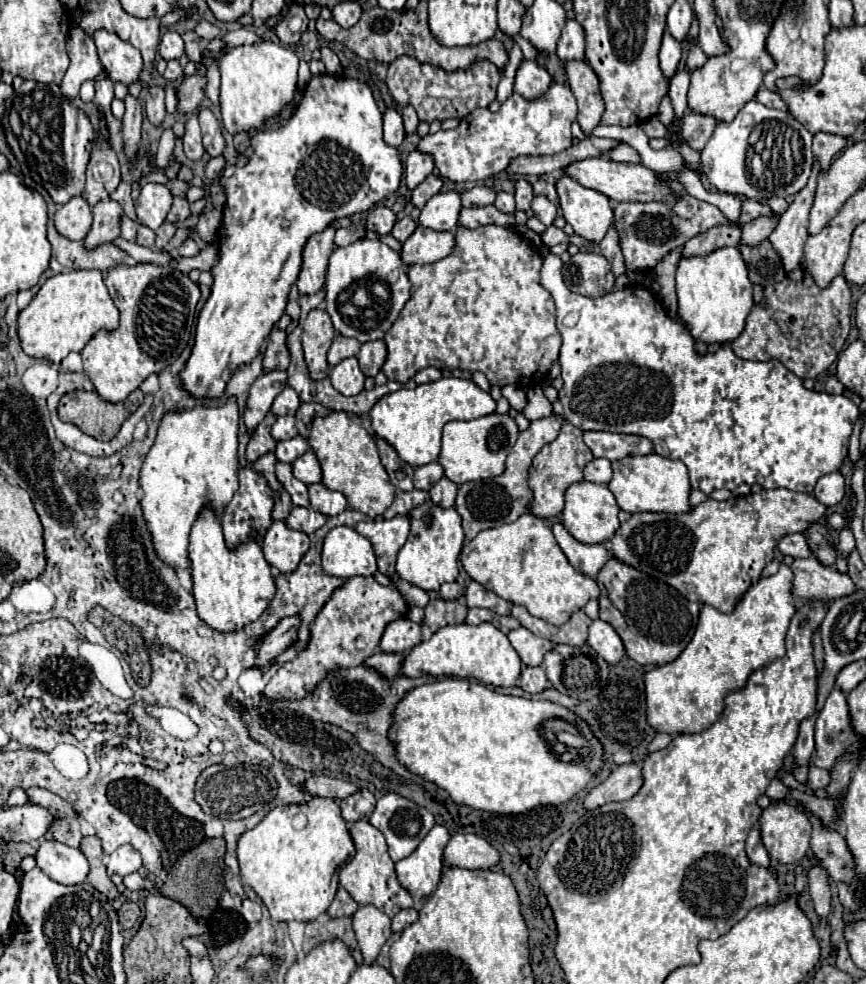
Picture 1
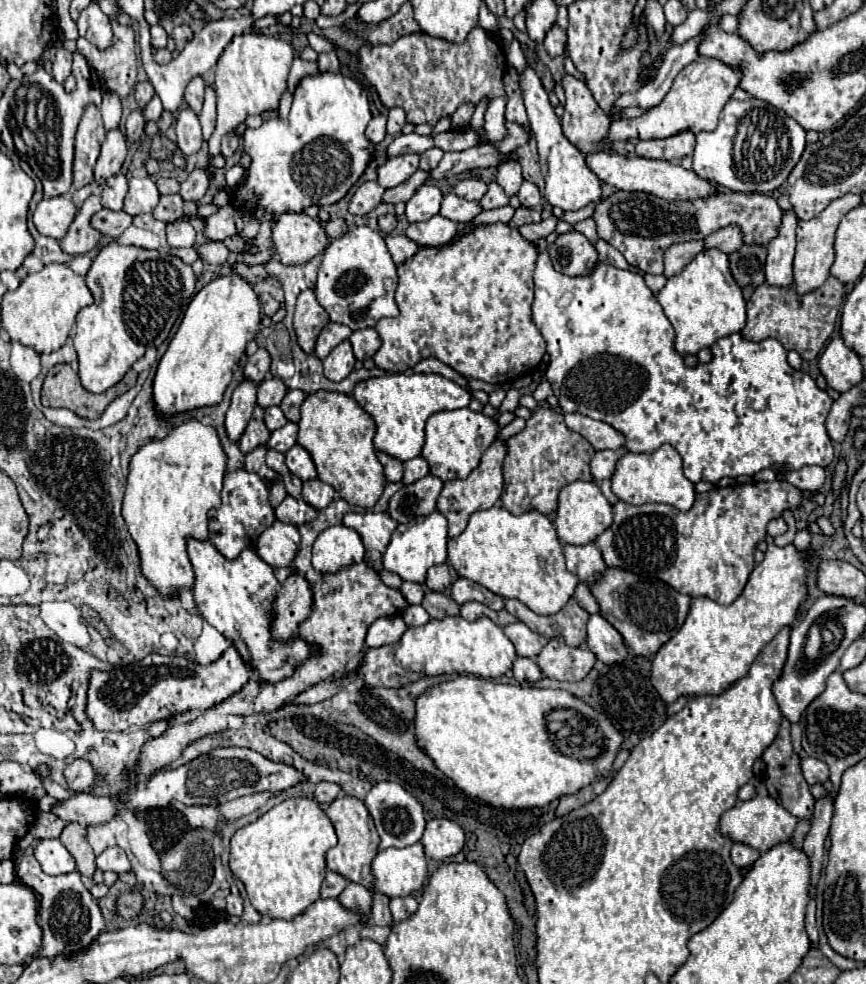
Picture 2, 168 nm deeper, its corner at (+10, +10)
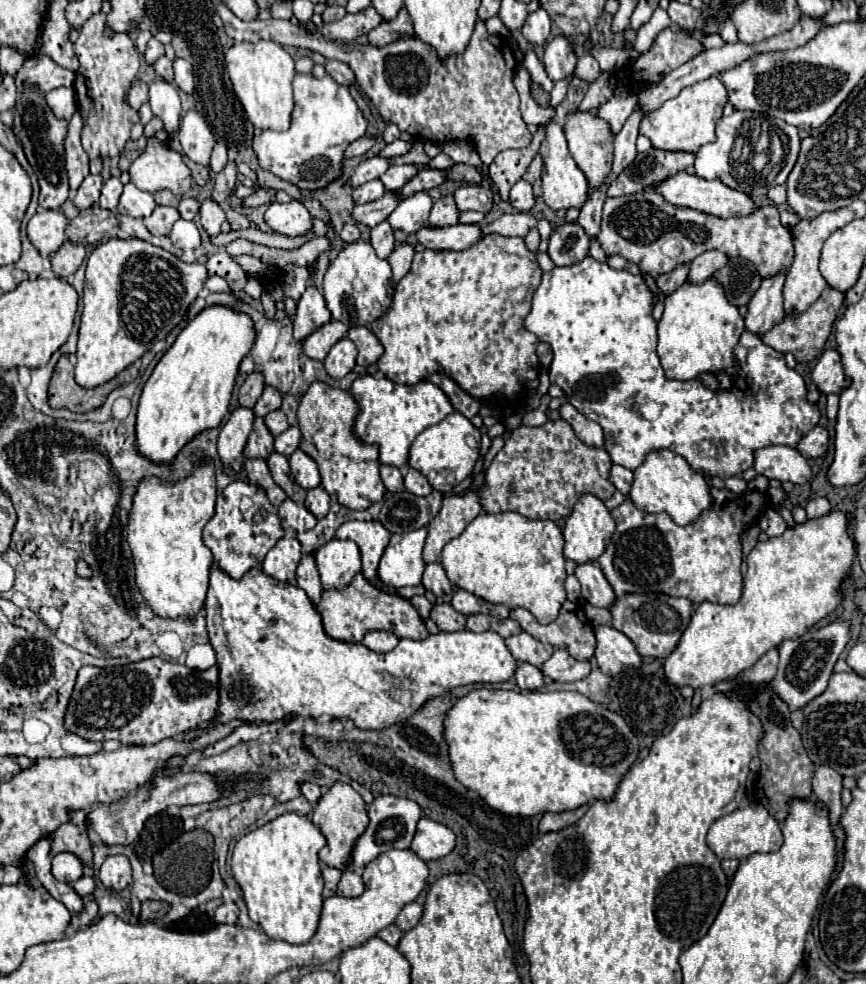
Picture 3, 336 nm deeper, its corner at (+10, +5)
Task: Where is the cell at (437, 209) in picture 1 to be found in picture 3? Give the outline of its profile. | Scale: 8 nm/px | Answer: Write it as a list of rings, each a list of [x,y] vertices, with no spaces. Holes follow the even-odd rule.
[[[415,193],[403,199],[397,209],[387,217],[391,229],[401,229],[403,233],[417,233],[427,225],[429,211],[433,207],[433,199],[427,193]]]

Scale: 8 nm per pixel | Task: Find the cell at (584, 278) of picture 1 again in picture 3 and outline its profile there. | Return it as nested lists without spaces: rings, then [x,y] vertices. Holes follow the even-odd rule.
[[[563,223],[549,237],[549,255],[555,265],[571,265],[589,251],[589,237],[579,223]]]

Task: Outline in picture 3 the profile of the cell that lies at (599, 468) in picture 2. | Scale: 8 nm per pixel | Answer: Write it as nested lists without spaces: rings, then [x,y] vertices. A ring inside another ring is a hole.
[[[613,465],[613,469],[611,469],[611,481],[613,481],[613,485],[623,495],[629,495],[629,489],[633,485],[633,471],[631,469],[625,469],[621,465]]]

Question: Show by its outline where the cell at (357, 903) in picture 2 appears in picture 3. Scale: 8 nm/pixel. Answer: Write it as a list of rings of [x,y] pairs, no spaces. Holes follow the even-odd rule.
[[[345,869],[343,875],[341,875],[341,881],[337,885],[337,893],[339,895],[345,895],[345,897],[355,897],[355,895],[361,895],[363,893],[363,879],[357,871],[353,869]]]

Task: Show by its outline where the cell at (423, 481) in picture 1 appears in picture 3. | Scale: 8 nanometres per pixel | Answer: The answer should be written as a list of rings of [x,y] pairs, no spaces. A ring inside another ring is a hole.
[[[409,469],[405,475],[405,489],[413,495],[429,495],[433,491],[433,487],[429,485],[429,481],[415,469]]]

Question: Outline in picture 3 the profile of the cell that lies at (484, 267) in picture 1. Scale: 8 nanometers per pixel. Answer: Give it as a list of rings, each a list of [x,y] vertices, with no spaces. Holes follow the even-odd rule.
[[[489,233],[475,247],[471,247],[467,251],[431,251],[431,249],[425,249],[421,253],[415,253],[411,271],[399,281],[399,285],[395,285],[395,295],[393,295],[391,309],[381,319],[371,323],[371,331],[379,337],[379,341],[385,347],[385,353],[377,361],[379,371],[387,379],[391,379],[393,383],[403,383],[403,385],[415,385],[415,383],[427,379],[427,375],[441,373],[441,375],[447,375],[449,379],[453,379],[471,397],[475,397],[483,403],[491,403],[491,405],[495,405],[497,399],[501,399],[501,401],[517,399],[519,393],[523,391],[523,383],[531,381],[531,379],[537,379],[537,371],[539,371],[539,359],[537,359],[537,353],[535,353],[535,349],[539,345],[539,339],[523,327],[523,321],[531,311],[531,297],[533,297],[535,289],[541,283],[541,275],[543,275],[543,271],[537,265],[535,253],[525,247],[521,237],[503,237],[503,235],[497,235],[497,233]]]

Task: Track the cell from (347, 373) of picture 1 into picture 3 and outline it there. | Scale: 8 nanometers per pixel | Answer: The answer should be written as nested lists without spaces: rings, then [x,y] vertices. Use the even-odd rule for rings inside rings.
[[[343,337],[337,341],[331,351],[325,357],[325,369],[333,379],[345,377],[353,367],[355,367],[355,357],[357,357],[357,347],[349,337]]]

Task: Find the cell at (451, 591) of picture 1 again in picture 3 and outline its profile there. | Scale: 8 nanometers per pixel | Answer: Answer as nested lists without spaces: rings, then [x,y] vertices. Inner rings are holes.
[[[429,563],[423,571],[423,585],[427,591],[435,593],[439,603],[449,603],[453,597],[453,585],[445,575],[445,569],[441,567],[441,563]]]

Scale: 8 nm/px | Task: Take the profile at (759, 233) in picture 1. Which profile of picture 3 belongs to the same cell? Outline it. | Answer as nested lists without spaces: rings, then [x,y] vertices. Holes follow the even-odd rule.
[[[705,251],[703,255],[695,257],[689,265],[689,275],[687,281],[693,285],[705,283],[709,277],[713,277],[713,273],[723,267],[723,263],[727,263],[727,255],[723,255],[721,251]]]

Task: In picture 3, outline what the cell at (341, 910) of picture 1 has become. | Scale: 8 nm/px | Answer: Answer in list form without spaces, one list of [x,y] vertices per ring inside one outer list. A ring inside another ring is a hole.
[[[321,861],[321,875],[323,875],[323,881],[325,881],[325,889],[323,889],[323,897],[331,897],[335,895],[335,889],[337,889],[337,883],[341,879],[341,869],[337,867],[329,867]]]

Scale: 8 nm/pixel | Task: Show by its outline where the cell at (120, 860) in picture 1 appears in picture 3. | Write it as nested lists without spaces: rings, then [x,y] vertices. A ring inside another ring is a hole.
[[[111,855],[99,871],[101,883],[111,891],[123,891],[131,883],[131,863],[125,855]]]

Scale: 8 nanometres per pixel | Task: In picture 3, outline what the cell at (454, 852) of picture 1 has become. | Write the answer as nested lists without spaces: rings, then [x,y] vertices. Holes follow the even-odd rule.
[[[423,817],[417,823],[417,833],[413,837],[411,843],[411,851],[423,859],[423,861],[431,861],[431,859],[441,859],[445,857],[451,849],[455,847],[455,835],[449,827],[435,823],[427,817]]]

